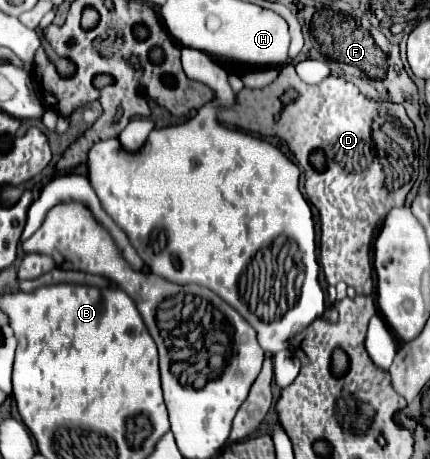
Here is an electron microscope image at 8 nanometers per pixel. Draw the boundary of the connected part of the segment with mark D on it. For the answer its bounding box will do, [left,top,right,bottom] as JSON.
[218,65,414,295]

